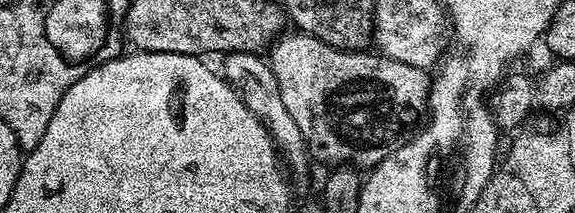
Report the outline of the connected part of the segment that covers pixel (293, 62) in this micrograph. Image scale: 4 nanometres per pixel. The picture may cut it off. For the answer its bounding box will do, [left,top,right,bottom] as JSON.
[269,31,431,167]

